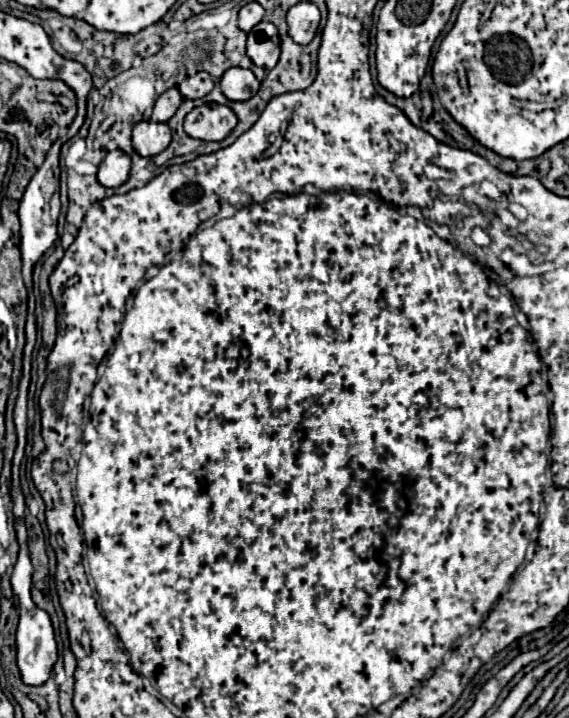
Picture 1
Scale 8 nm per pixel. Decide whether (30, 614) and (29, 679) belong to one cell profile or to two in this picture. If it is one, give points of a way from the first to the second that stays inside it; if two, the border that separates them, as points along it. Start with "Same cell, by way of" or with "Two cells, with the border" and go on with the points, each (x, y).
Same cell, by way of (24, 666)

